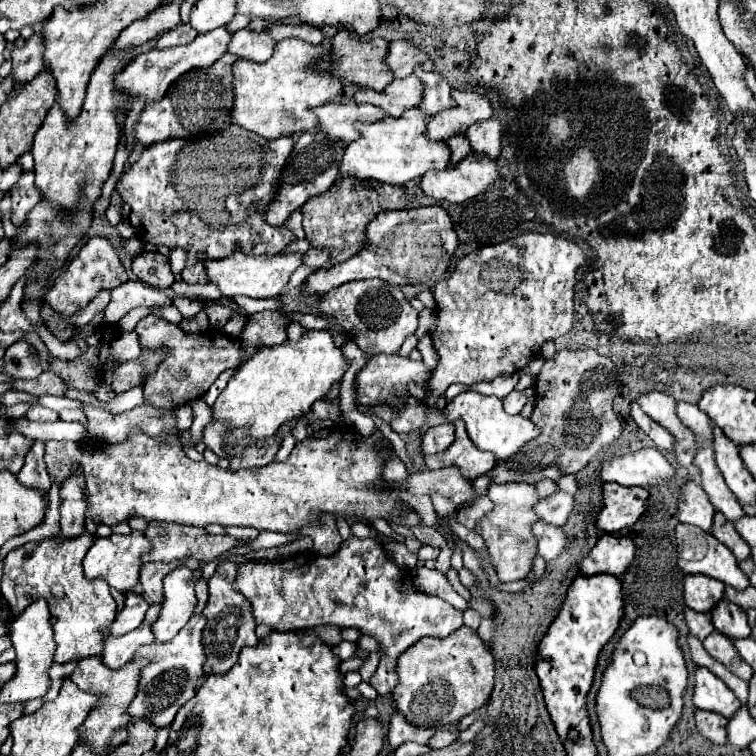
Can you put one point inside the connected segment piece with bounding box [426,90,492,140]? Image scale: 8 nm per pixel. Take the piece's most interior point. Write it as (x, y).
(471, 106)

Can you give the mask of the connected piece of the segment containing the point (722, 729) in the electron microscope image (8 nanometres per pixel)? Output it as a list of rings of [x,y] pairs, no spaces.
[[[696,710],[696,726],[700,730],[702,736],[706,736],[708,740],[712,740],[714,744],[726,744],[726,726],[728,726],[728,718],[716,714],[716,712],[708,712],[708,710]]]

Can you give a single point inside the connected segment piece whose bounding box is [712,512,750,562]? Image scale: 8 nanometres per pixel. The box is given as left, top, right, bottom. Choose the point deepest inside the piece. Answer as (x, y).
(723, 530)

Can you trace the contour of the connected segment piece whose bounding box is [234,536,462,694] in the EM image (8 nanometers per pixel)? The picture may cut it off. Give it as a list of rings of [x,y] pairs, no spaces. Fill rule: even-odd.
[[[352,536],[342,542],[336,554],[296,556],[296,564],[292,566],[268,560],[240,564],[234,588],[250,600],[256,624],[268,624],[280,632],[334,624],[342,628],[358,628],[362,634],[374,636],[384,650],[380,666],[370,680],[378,694],[392,692],[398,684],[398,656],[418,638],[426,636],[432,622],[436,622],[438,638],[444,638],[462,626],[462,612],[440,598],[420,594],[408,572],[398,568],[374,538]]]

